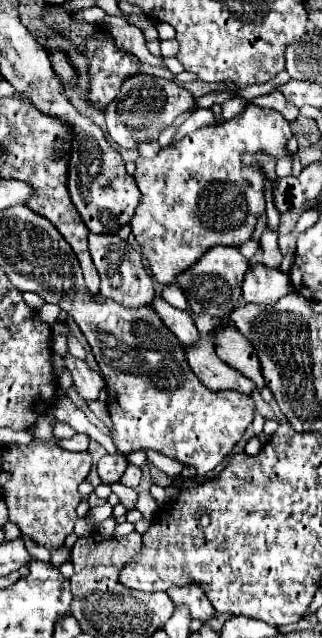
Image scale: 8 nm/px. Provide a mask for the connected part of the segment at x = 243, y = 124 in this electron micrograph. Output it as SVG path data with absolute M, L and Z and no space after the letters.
M249 103L243 113L225 123L215 123L193 131L183 137L175 147L163 147L153 159L139 157L135 161L135 181L143 195L139 209L131 219L131 229L135 241L139 243L143 257L147 259L153 277L161 285L171 285L177 281L181 273L191 269L211 247L215 245L231 245L239 247L251 239L255 231L257 219L265 213L265 177L263 165L251 163L245 165L241 161L243 153L267 153L275 157L287 157L287 141L293 137L287 119L265 107L257 107Z

